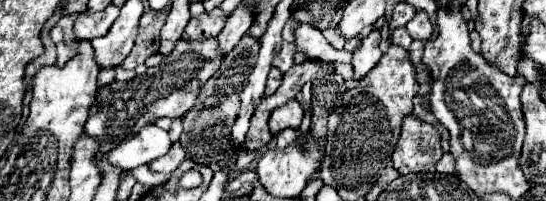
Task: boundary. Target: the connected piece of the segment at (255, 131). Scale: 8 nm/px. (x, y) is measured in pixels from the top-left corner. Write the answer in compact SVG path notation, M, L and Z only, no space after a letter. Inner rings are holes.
M263 106L255 108L255 112L251 116L251 126L249 126L249 132L245 138L245 150L247 152L261 150L271 142L273 134L269 132L269 126L267 126L267 118L271 112L273 112L273 108L263 108ZM259 114L263 114L263 116L259 116Z

